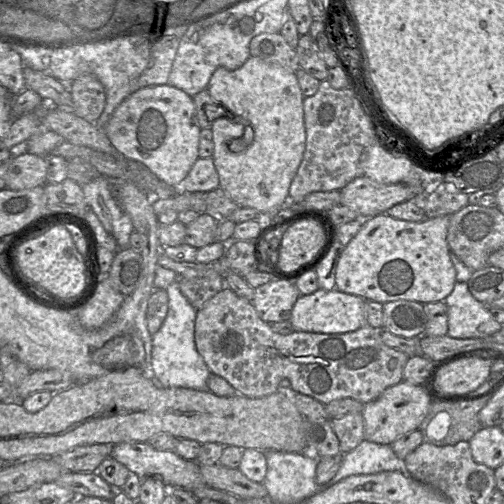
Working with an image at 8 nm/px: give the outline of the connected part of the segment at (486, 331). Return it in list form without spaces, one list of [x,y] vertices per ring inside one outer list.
[[[450,251],[450,259],[456,270],[456,283],[444,300],[448,315],[448,336],[457,339],[487,337],[499,331],[502,324],[494,320],[488,306],[476,300],[470,293],[467,281],[473,271]]]

